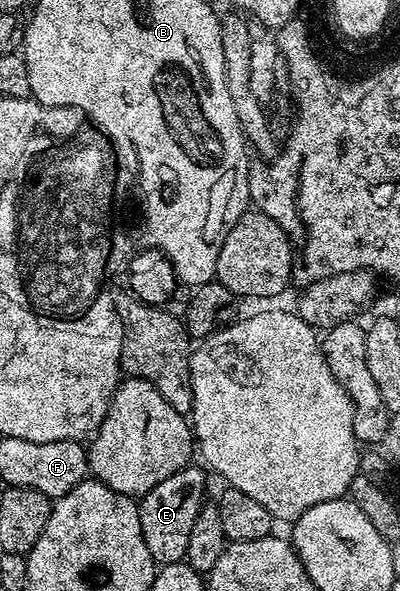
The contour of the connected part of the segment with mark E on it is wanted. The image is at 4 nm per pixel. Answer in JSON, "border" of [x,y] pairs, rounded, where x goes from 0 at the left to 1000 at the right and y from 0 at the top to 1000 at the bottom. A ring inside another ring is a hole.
{"border":[[[490,787],[448,794],[448,800],[428,800],[418,814],[398,814],[388,827],[350,839],[348,888],[358,915],[368,915],[368,936],[378,936],[383,951],[395,956],[450,953],[463,944],[468,909],[478,909],[478,888],[488,888],[488,875],[515,849],[515,799],[505,797]]]}

